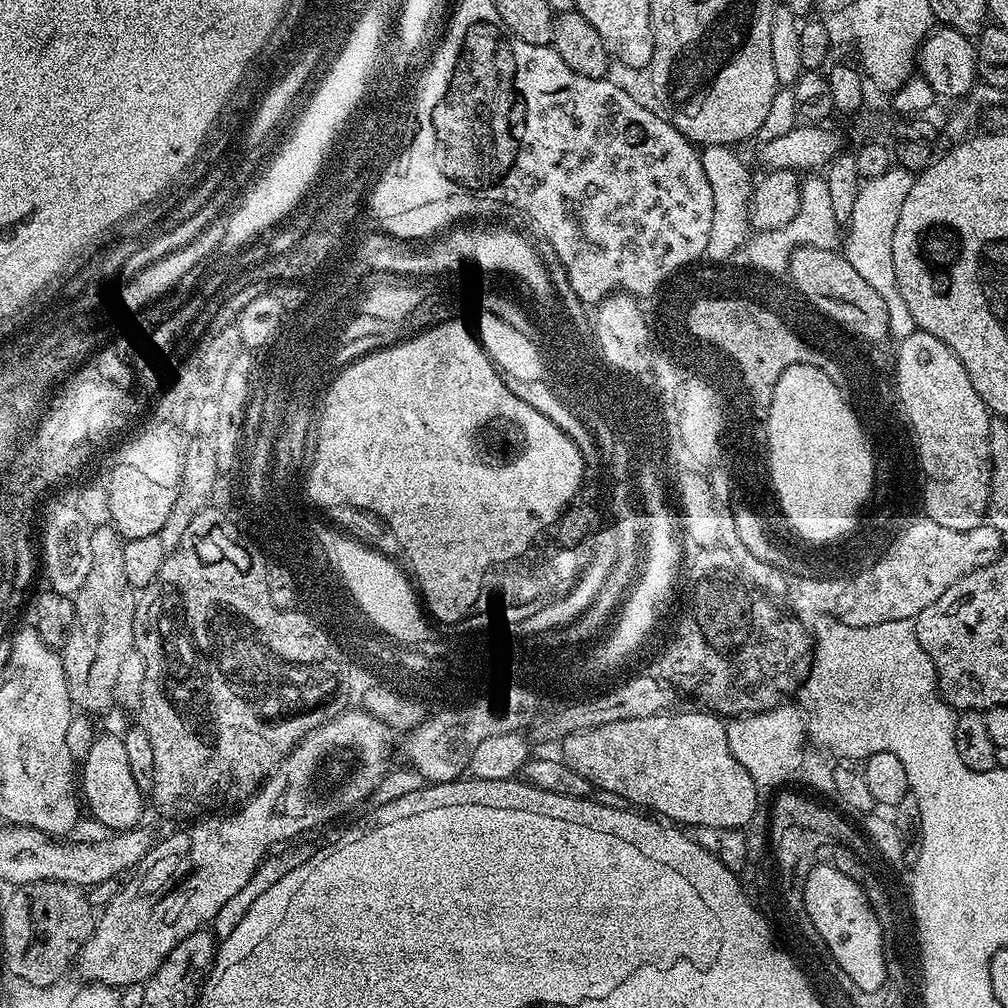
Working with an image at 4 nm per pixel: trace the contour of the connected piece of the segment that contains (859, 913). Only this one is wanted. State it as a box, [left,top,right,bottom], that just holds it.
[804,863,883,988]

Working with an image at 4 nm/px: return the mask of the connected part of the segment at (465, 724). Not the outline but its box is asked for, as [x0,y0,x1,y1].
[406,699,494,784]

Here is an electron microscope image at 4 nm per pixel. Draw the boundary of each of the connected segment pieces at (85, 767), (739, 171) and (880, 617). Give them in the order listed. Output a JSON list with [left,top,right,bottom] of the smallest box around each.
[[78,732,146,833],[700,146,754,259],[846,518,1005,626]]

